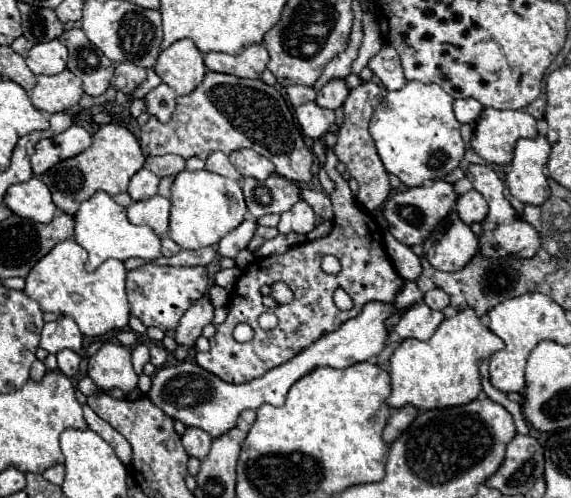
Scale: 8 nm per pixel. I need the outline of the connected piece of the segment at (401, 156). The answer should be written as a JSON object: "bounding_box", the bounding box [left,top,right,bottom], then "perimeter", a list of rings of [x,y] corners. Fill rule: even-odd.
{"bounding_box":[369,81,465,187],"perimeter":[[[409,81],[399,91],[387,91],[385,99],[371,117],[369,133],[387,173],[397,175],[407,187],[443,179],[453,173],[465,155],[459,135],[461,123],[453,115],[453,97],[435,83]]]}

